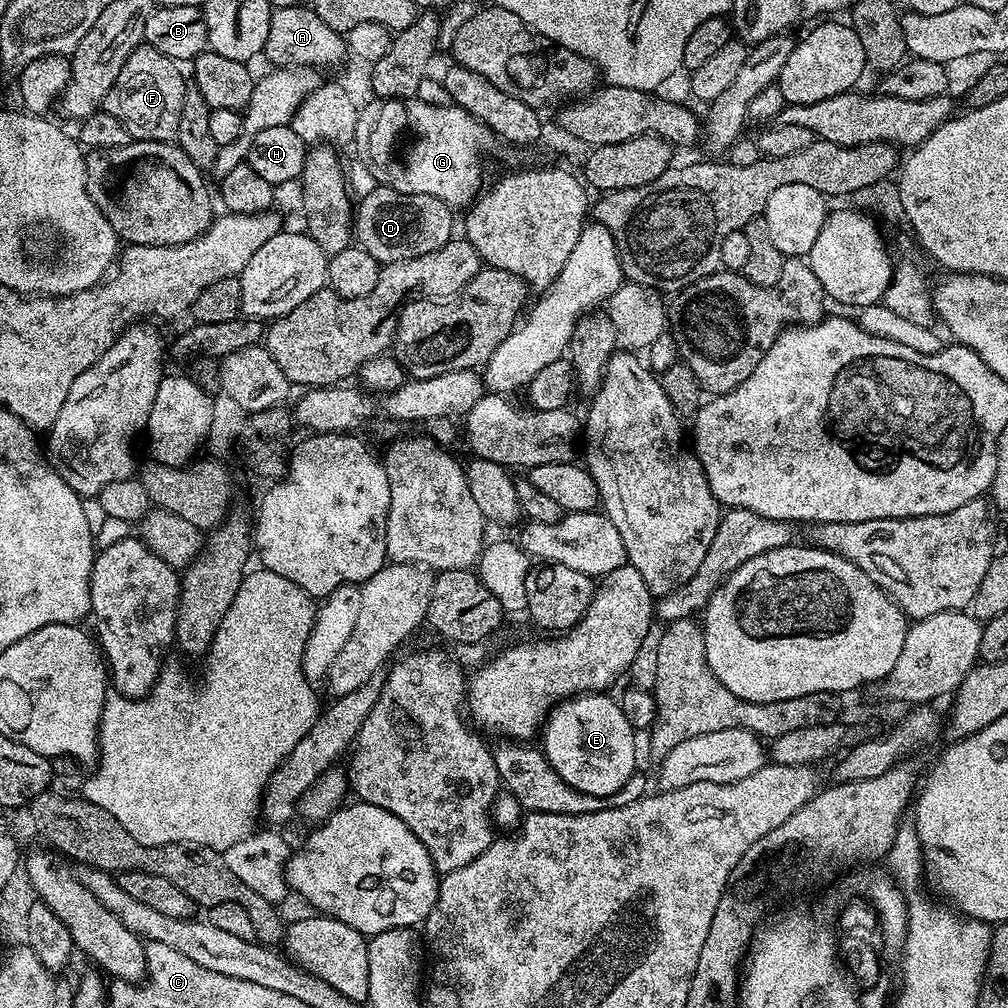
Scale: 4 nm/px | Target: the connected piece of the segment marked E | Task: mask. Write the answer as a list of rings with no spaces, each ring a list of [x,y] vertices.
[[[581,694],[562,700],[548,714],[542,729],[542,751],[550,766],[582,794],[623,793],[628,772],[636,768],[636,736],[631,722],[608,694]]]

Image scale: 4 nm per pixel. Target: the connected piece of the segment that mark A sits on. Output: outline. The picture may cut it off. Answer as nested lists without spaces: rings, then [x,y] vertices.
[[[299,3],[294,6],[286,6],[285,8],[274,8],[272,10],[272,21],[268,27],[268,37],[266,38],[266,46],[263,54],[267,56],[272,65],[282,68],[315,68],[317,70],[325,70],[331,64],[340,64],[346,57],[346,40],[341,33],[330,30],[330,26],[326,26],[326,22],[322,22],[322,18],[318,18],[318,14],[310,6],[301,6]]]

